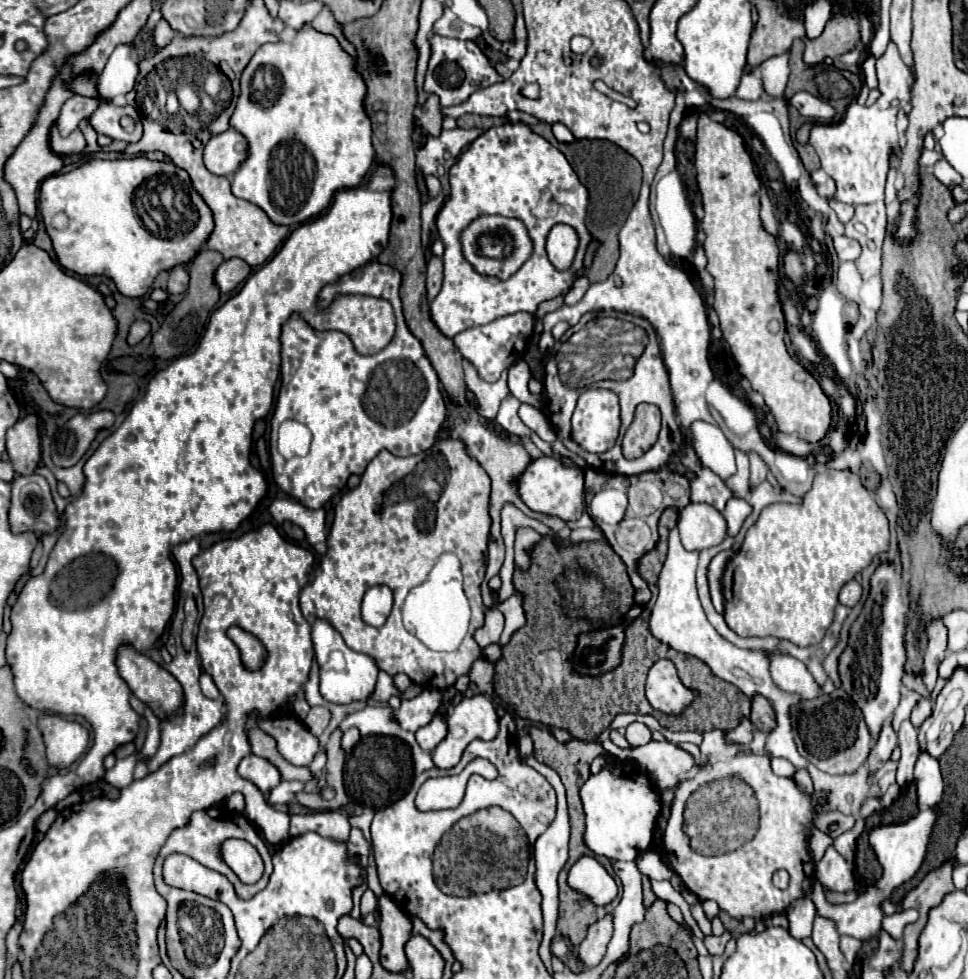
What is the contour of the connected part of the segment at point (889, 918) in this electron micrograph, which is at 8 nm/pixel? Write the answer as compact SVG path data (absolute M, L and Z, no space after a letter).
M914 908L910 910L900 910L900 912L894 912L894 914L884 914L882 918L882 930L888 932L894 940L902 940L902 934L904 934L904 928L912 922L918 920L918 912Z

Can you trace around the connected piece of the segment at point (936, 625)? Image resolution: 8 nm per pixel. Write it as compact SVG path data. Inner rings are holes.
M932 620L928 626L928 650L924 654L924 672L922 672L928 694L934 690L938 678L938 664L944 660L944 652L946 652L946 628L942 620Z

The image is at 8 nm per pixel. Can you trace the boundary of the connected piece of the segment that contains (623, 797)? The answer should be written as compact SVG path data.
M616 764L606 766L598 774L592 774L580 788L580 798L584 804L586 814L586 832L584 832L584 844L598 856L606 856L610 860L636 860L642 852L646 852L652 846L654 840L654 826L656 816L660 812L660 796L652 780L642 772L636 764Z

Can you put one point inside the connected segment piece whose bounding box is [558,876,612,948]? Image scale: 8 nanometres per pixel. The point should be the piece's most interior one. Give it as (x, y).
(576, 914)

